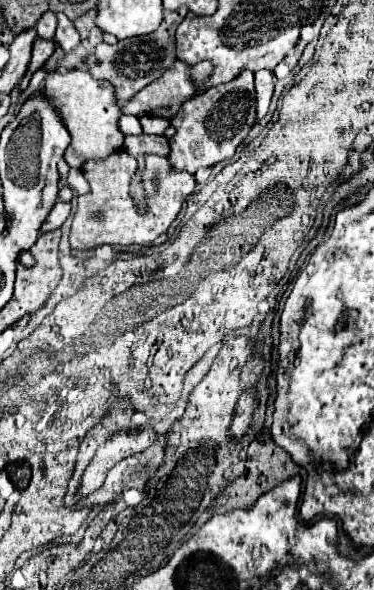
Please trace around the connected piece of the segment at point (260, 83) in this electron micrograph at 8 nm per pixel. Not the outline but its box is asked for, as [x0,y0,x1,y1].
[255,70,273,122]

